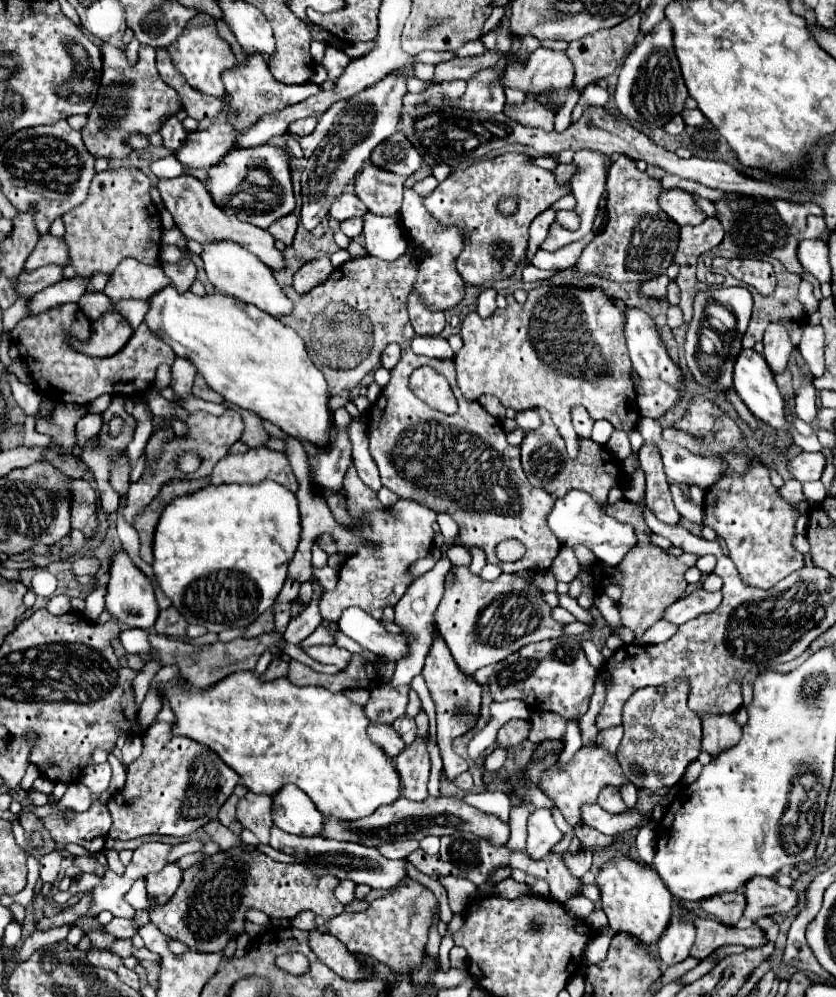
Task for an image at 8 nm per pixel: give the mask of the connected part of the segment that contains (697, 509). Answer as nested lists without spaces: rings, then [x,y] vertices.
[[[671,483],[671,495],[673,495],[673,503],[675,503],[677,511],[679,511],[683,517],[687,517],[687,519],[693,521],[693,523],[703,525],[703,507],[701,507],[701,505],[689,501],[675,483]]]

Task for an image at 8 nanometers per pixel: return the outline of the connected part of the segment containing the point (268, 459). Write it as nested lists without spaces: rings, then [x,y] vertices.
[[[267,447],[249,449],[245,455],[225,455],[225,459],[221,459],[211,473],[213,485],[221,483],[257,485],[265,479],[273,479],[275,483],[289,487],[291,491],[297,491],[297,479],[291,471],[287,455]]]

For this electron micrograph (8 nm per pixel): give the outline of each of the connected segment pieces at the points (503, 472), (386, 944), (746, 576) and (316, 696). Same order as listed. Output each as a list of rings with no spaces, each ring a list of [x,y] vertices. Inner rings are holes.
[[[405,347],[401,351],[401,361],[397,363],[395,369],[391,369],[391,381],[383,387],[379,399],[373,403],[373,407],[369,411],[369,451],[371,451],[373,461],[379,467],[383,487],[391,489],[401,499],[411,499],[425,507],[431,507],[435,513],[449,513],[455,519],[455,523],[459,525],[457,545],[461,545],[469,551],[473,547],[483,549],[487,555],[487,561],[493,565],[499,565],[503,571],[515,573],[519,569],[527,569],[527,571],[549,569],[551,561],[559,553],[559,541],[545,523],[545,515],[549,513],[549,509],[553,505],[553,497],[549,493],[533,487],[527,481],[527,477],[521,469],[521,461],[519,461],[519,447],[513,447],[507,443],[501,421],[497,417],[489,415],[477,401],[467,401],[457,391],[455,395],[459,401],[459,411],[455,415],[445,415],[435,409],[429,409],[421,399],[417,399],[411,393],[407,381],[409,381],[409,375],[413,373],[413,369],[417,369],[421,365],[433,367],[437,373],[445,375],[451,389],[455,389],[455,391],[459,389],[455,383],[455,365],[451,359],[441,361],[441,359],[421,357],[421,355],[415,355],[411,351],[411,347]],[[505,537],[519,539],[527,547],[527,559],[519,559],[515,563],[499,561],[493,549]]]
[[[405,879],[393,893],[383,895],[369,903],[369,909],[363,913],[347,913],[333,917],[327,921],[327,931],[335,935],[351,953],[363,953],[387,963],[395,973],[409,973],[413,967],[421,963],[423,949],[427,943],[427,931],[433,917],[433,907],[437,907],[437,899],[433,893]]]
[[[737,447],[733,453],[745,455],[749,467],[743,475],[727,473],[725,483],[721,483],[719,489],[711,485],[705,491],[705,525],[725,539],[729,557],[745,583],[759,589],[771,589],[777,581],[803,567],[803,555],[791,545],[795,533],[793,507],[779,497],[777,487],[769,481],[769,469],[749,447]]]
[[[237,671],[237,675],[229,675],[229,679],[221,679],[221,683],[215,683],[205,691],[187,689],[181,679],[173,679],[161,683],[159,693],[175,713],[171,733],[189,737],[213,749],[239,773],[243,785],[253,793],[273,795],[283,785],[295,783],[311,797],[323,815],[349,821],[371,815],[379,805],[393,803],[401,795],[401,779],[393,761],[379,745],[371,743],[365,733],[369,725],[365,707],[351,703],[343,693],[331,693],[323,687],[297,687],[289,683],[289,679],[261,683],[261,677],[255,671]]]

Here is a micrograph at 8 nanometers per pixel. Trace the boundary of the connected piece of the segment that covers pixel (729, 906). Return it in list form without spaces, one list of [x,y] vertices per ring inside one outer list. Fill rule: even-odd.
[[[733,891],[725,895],[713,895],[713,899],[703,899],[701,909],[709,915],[715,915],[725,925],[735,925],[745,909],[743,891]]]

